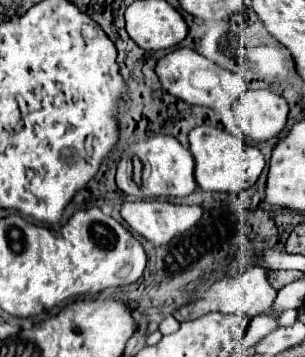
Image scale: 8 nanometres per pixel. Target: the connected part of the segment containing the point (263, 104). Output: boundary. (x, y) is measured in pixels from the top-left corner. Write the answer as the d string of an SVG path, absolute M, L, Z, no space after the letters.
M269 89L245 91L231 109L245 141L267 141L277 137L289 113L287 101Z

